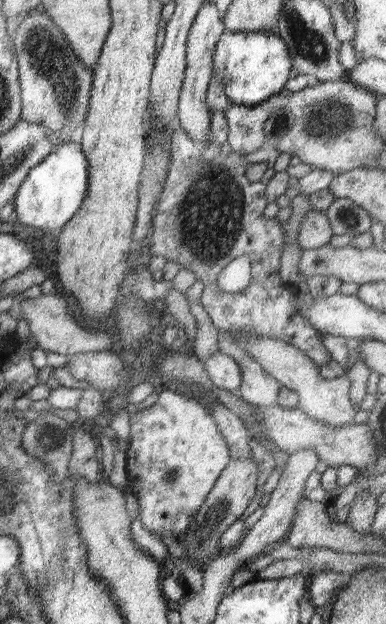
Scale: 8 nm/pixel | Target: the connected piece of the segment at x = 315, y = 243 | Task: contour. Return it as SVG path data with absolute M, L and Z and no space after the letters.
M313 208L301 221L299 230L297 243L302 250L321 248L329 244L334 235L326 211Z

